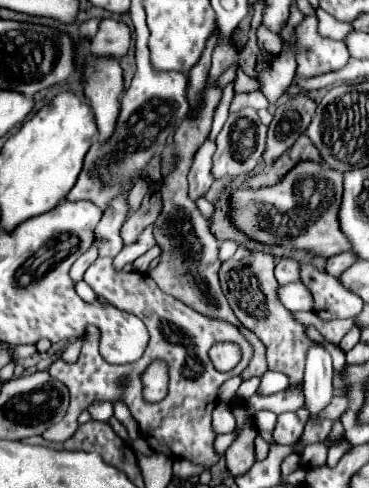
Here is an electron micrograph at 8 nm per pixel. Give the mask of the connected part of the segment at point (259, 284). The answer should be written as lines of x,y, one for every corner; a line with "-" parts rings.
240,244
234,256
222,262
218,276
222,292
228,298
238,320
266,344
268,368
284,372
286,376
290,376
290,384
298,384
302,382
304,358
312,340
306,336
304,328
292,318
292,314
280,302
276,302
274,292
278,282
274,278
274,260
276,258
264,250
248,250

